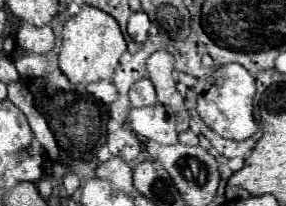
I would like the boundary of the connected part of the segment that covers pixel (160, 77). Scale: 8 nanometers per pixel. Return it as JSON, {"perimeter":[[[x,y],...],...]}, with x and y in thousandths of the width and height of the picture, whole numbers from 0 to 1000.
{"perimeter":[[[542,248],[514,277],[514,364],[542,413],[549,500],[605,539],[640,529],[640,461],[612,422],[612,286],[591,248]]]}

